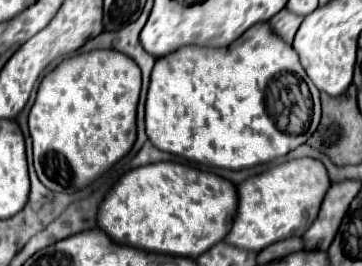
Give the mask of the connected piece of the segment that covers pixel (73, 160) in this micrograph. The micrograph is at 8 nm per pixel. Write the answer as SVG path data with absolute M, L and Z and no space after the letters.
M100 49L64 59L42 79L28 117L38 179L50 191L72 193L108 171L136 141L138 97L140 69L124 53Z

